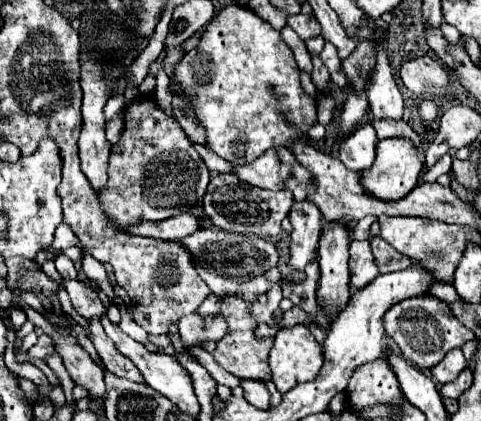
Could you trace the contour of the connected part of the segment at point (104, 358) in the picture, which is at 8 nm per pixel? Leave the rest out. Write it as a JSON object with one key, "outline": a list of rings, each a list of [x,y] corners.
{"outline":[[[93,318],[93,320],[89,320],[89,324],[91,324],[91,340],[93,340],[95,348],[97,348],[97,354],[99,354],[101,362],[103,362],[103,366],[111,374],[115,374],[119,378],[127,378],[127,380],[133,380],[137,384],[143,384],[145,380],[141,378],[141,372],[137,370],[137,366],[129,358],[125,358],[123,354],[119,354],[115,350],[113,342],[105,336],[101,320]]]}

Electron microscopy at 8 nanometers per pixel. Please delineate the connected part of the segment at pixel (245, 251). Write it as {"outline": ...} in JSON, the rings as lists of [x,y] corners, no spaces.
{"outline":[[[201,228],[189,238],[183,238],[181,244],[185,244],[185,250],[189,250],[189,254],[193,254],[193,266],[197,274],[205,280],[205,284],[217,296],[235,294],[239,284],[253,280],[255,276],[263,276],[267,270],[271,270],[279,262],[277,244],[271,240],[259,238],[255,234],[245,236],[245,234],[235,234],[225,230]]]}

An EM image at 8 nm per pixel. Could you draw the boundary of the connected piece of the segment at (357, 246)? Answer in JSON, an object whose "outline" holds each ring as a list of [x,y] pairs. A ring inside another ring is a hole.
{"outline":[[[353,240],[351,248],[349,248],[349,272],[351,272],[351,286],[353,288],[363,288],[367,282],[371,282],[373,278],[379,276],[377,264],[373,262],[373,254],[371,254],[371,246],[369,242],[359,242]]]}

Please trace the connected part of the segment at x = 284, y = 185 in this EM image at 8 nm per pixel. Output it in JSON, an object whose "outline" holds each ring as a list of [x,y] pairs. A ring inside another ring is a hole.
{"outline":[[[271,148],[257,162],[237,166],[235,176],[257,188],[273,192],[289,190],[297,202],[307,200],[309,190],[313,190],[313,174],[287,148]]]}

